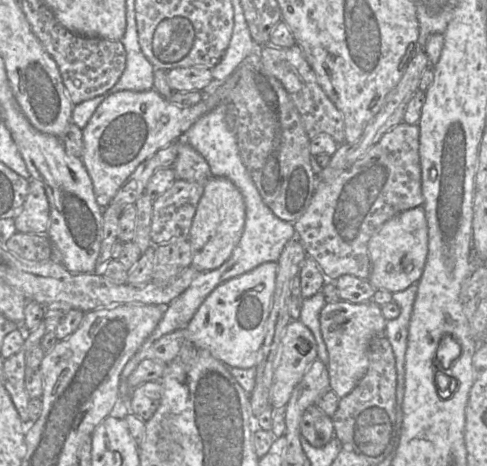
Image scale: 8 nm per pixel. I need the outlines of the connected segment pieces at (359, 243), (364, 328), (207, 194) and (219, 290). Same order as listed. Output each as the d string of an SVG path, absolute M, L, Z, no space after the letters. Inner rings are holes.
M404 121L392 128L390 131L383 134L380 141L372 146L367 153L360 159L354 162L354 164L339 176L328 181L316 182L316 189L312 196L311 202L307 207L303 215L298 218L294 223L294 228L299 235L299 240L305 249L306 255L312 257L318 264L322 274L324 275L324 284L330 282L334 283L337 278L342 275L353 275L360 279L368 280L371 272L371 262L368 253L368 241L376 232L376 230L387 220L391 219L396 214L415 208L417 206L423 206L424 197L421 190L421 166L419 158L419 125L409 125Z
M341 300L326 303L320 311L319 321L329 357L327 370L330 388L342 398L349 394L366 374L369 344L373 338L384 334L387 320L382 315L381 306L373 300L359 304Z
M212 176L204 185L204 192L193 217L188 240L192 251L191 266L199 272L220 267L232 254L242 235L245 223L245 204L239 189L225 177Z
M265 262L249 272L219 284L205 298L188 325L156 340L148 351L146 359L168 363L177 359L181 343L190 340L199 349L208 350L228 368L256 368L260 362L260 349L275 290L277 269L276 262Z

